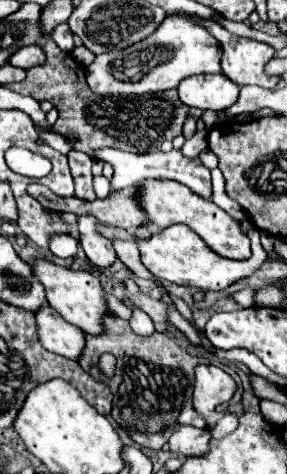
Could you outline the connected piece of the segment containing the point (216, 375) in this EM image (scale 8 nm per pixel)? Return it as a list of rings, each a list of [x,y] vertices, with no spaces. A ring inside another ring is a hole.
[[[198,364],[194,368],[194,376],[192,404],[194,410],[206,420],[206,430],[212,430],[218,422],[214,408],[234,396],[236,382],[230,374],[212,364]]]

